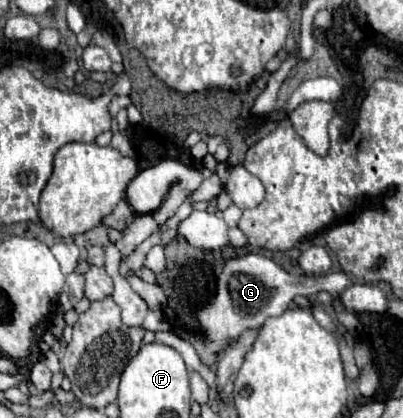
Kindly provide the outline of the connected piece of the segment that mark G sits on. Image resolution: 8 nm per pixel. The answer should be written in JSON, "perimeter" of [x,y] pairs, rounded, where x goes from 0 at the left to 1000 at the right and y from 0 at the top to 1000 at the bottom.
{"perimeter":[[[615,605],[605,615],[586,615],[561,624],[546,667],[541,667],[541,706],[531,706],[501,739],[491,739],[486,758],[496,778],[511,787],[511,816],[506,811],[471,811],[476,825],[486,830],[501,868],[526,878],[551,835],[591,806],[591,797],[605,797],[610,787],[645,782],[660,763],[700,754],[725,715],[734,706],[759,706],[774,711],[789,696],[814,696],[824,711],[839,711],[873,672],[864,667],[859,653],[809,653],[799,663],[759,663],[759,658],[725,658],[705,648],[695,634],[685,634],[675,620],[640,610],[640,605]]]}

